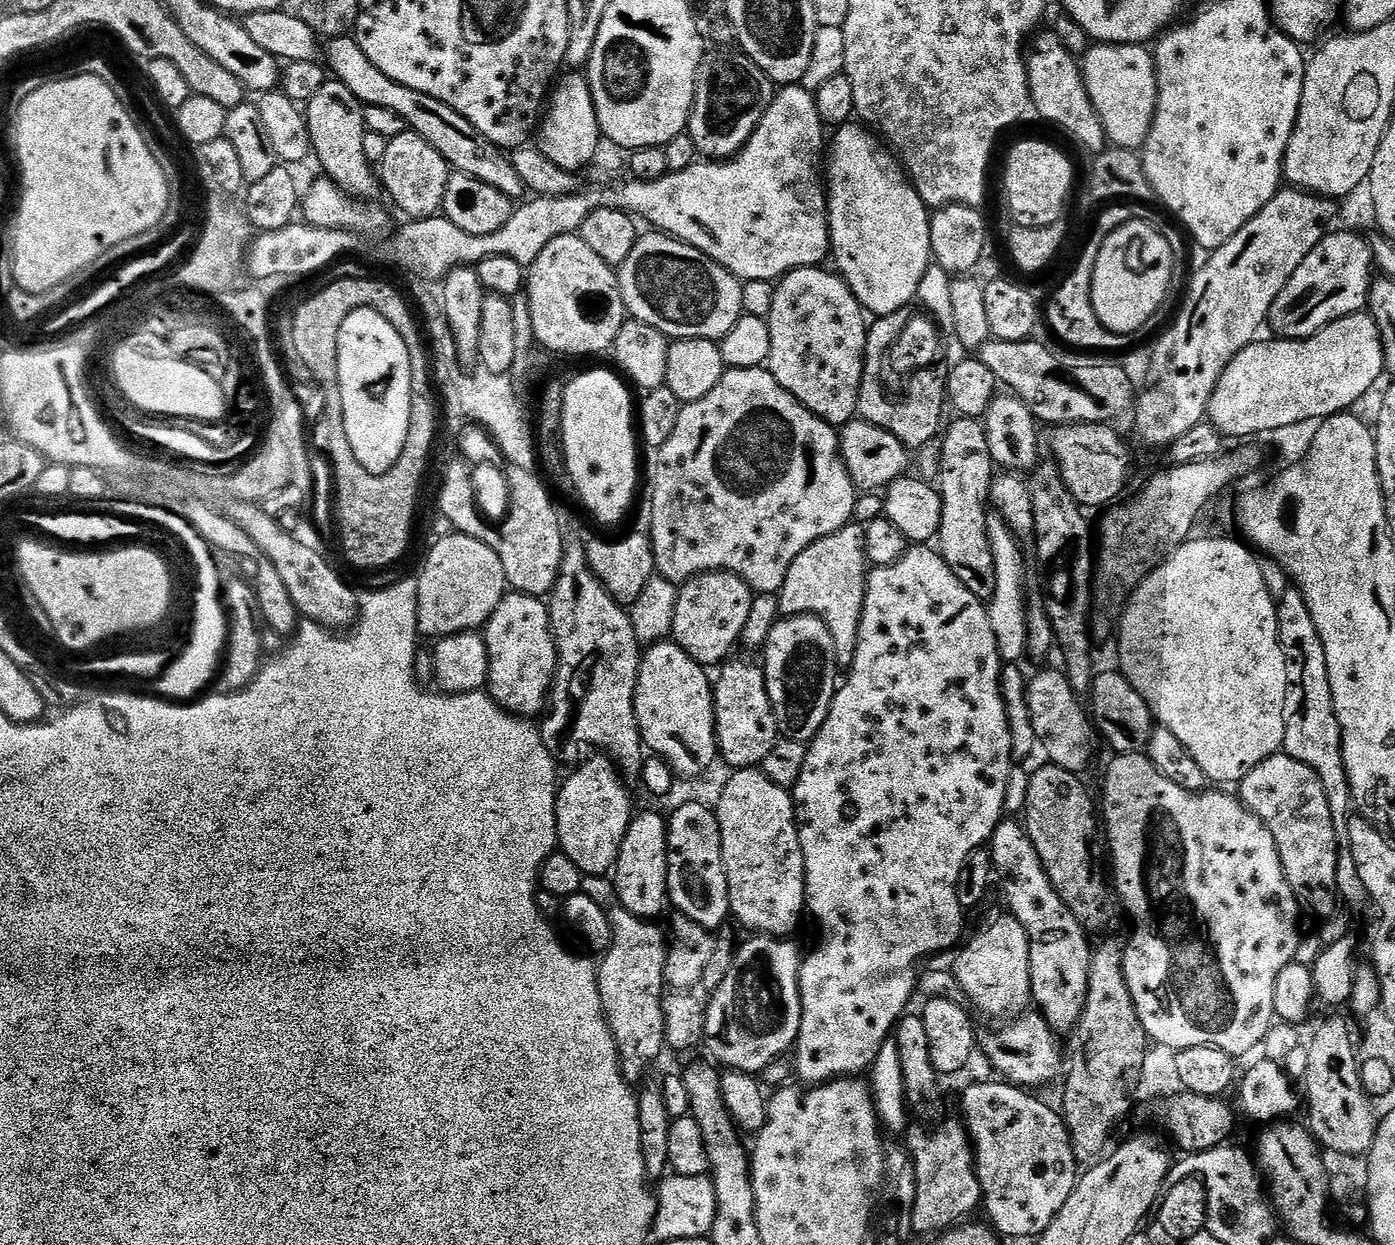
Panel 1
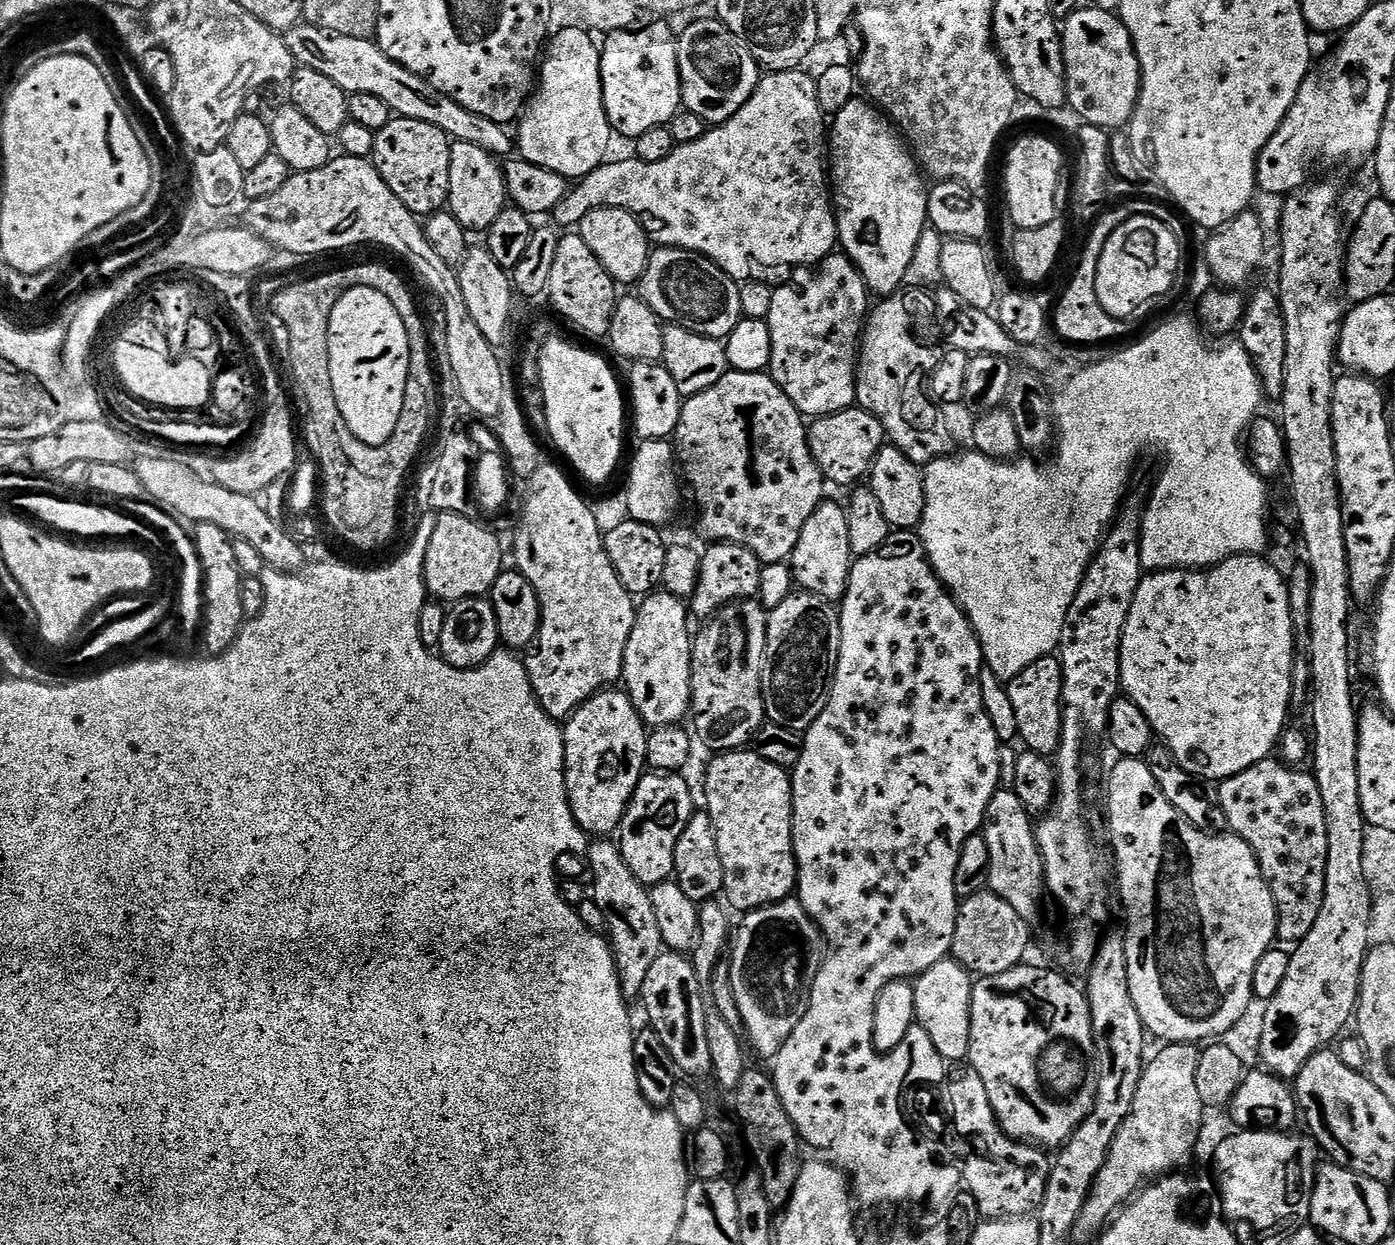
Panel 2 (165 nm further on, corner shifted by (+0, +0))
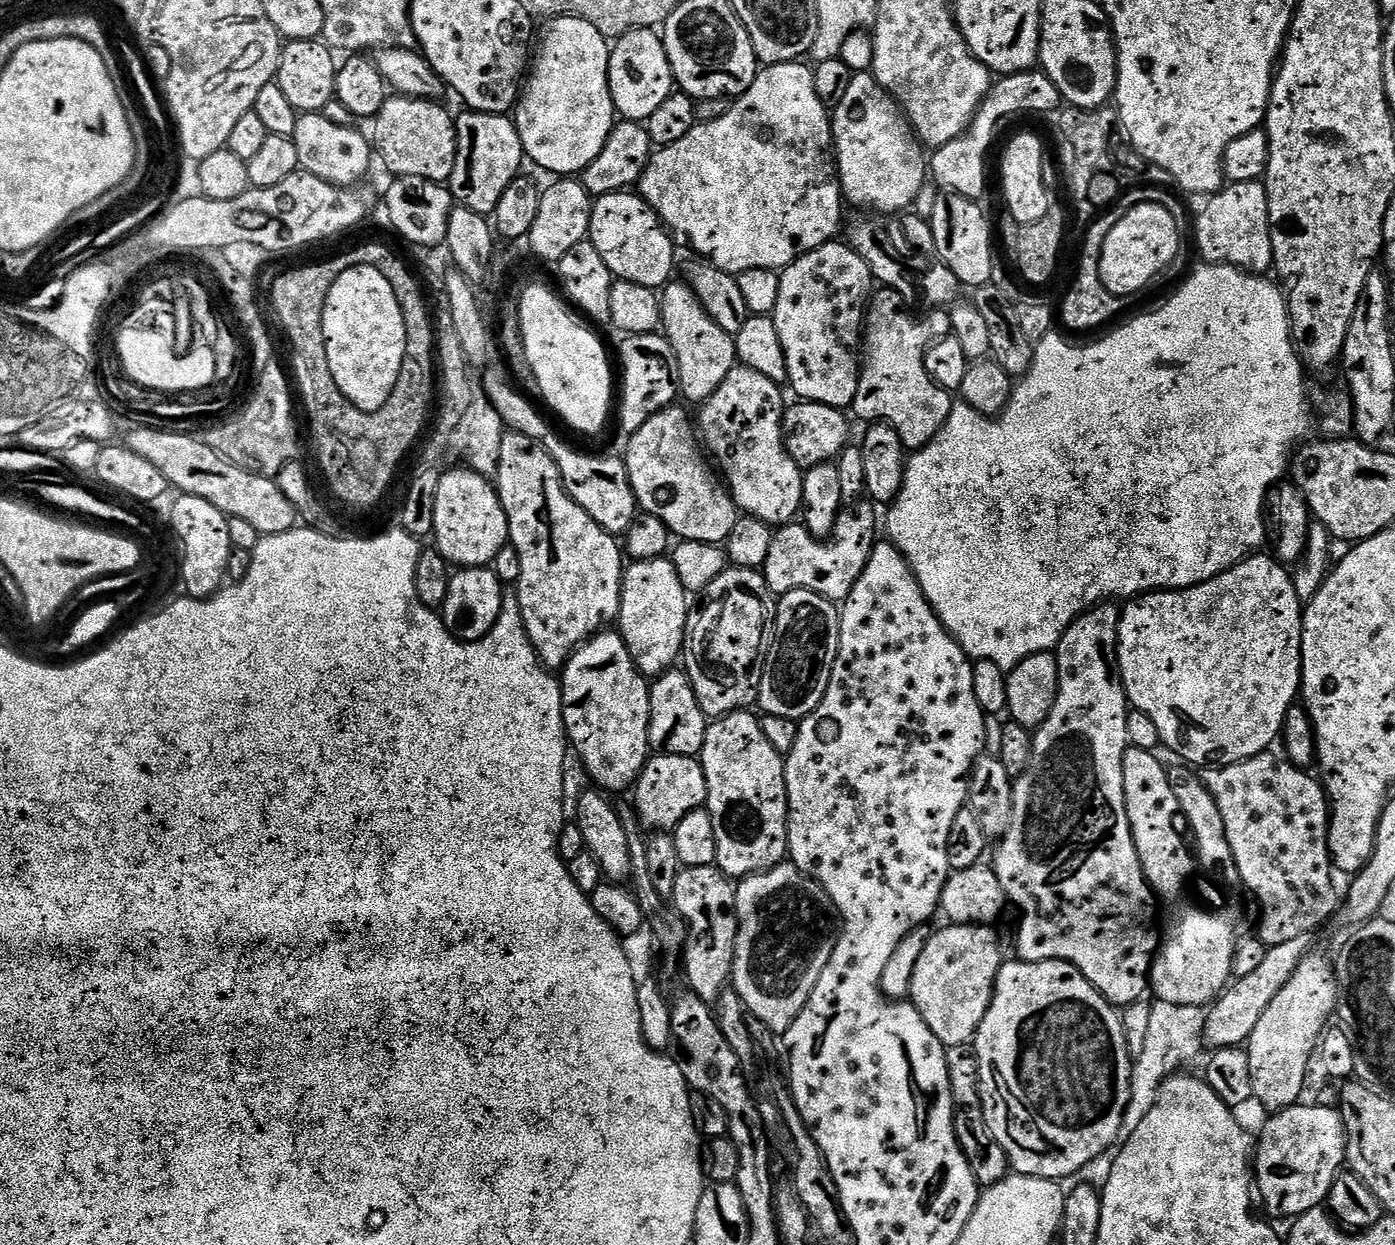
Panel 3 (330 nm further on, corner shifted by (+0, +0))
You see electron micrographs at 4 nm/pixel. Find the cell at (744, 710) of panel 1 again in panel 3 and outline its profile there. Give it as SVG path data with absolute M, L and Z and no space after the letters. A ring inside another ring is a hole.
M729 566L725 568L722 574L718 574L718 578L714 578L714 582L710 582L710 586L706 586L703 592L699 593L697 602L688 610L688 627L690 629L687 636L684 638L684 651L682 653L682 668L688 673L690 682L694 686L694 694L698 698L698 706L704 712L704 715L709 718L719 718L729 716L731 712L748 710L757 703L758 693L760 691L760 679L762 678L762 670L764 669L764 657L766 649L772 642L772 630L770 625L773 623L773 613L776 611L778 603L777 597L768 589L767 583L764 580L763 571L754 568L737 568Z

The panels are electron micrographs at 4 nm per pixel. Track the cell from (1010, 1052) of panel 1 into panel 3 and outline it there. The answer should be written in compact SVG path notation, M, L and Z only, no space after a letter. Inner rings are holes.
M1019 958L1001 963L996 975L996 985L992 987L992 1001L978 1026L974 1037L976 1061L980 1067L978 1087L980 1089L980 1107L984 1109L984 1121L990 1134L1002 1146L1008 1156L1011 1171L1017 1176L1033 1176L1064 1182L1067 1176L1075 1177L1086 1166L1103 1152L1107 1151L1124 1127L1124 1115L1131 1098L1131 1070L1133 1058L1128 1053L1127 1034L1124 1032L1121 1013L1109 1004L1098 989L1080 973L1073 964L1061 960L1043 960L1026 962Z

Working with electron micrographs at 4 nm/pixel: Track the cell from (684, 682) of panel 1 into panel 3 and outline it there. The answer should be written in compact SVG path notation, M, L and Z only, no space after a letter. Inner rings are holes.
M671 559L638 560L624 570L620 586L618 631L634 658L636 668L645 678L661 676L681 659L684 638L688 635L690 593L684 589Z

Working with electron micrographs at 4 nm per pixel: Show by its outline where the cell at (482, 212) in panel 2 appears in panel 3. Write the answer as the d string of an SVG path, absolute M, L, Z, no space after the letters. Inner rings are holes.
M464 110L461 116L455 117L456 122L456 161L454 174L447 180L447 187L452 193L453 201L459 207L469 208L479 215L491 217L498 206L499 199L506 188L521 175L520 167L526 164L522 138L518 138L516 121L511 115L497 114L494 112L473 112Z

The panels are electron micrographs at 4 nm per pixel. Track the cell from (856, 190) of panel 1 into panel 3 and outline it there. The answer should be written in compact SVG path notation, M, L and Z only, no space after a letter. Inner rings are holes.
M857 71L853 75L842 102L834 105L831 118L834 159L843 199L860 208L873 208L876 214L900 214L911 209L926 181L926 152L896 99L877 82L871 71Z

